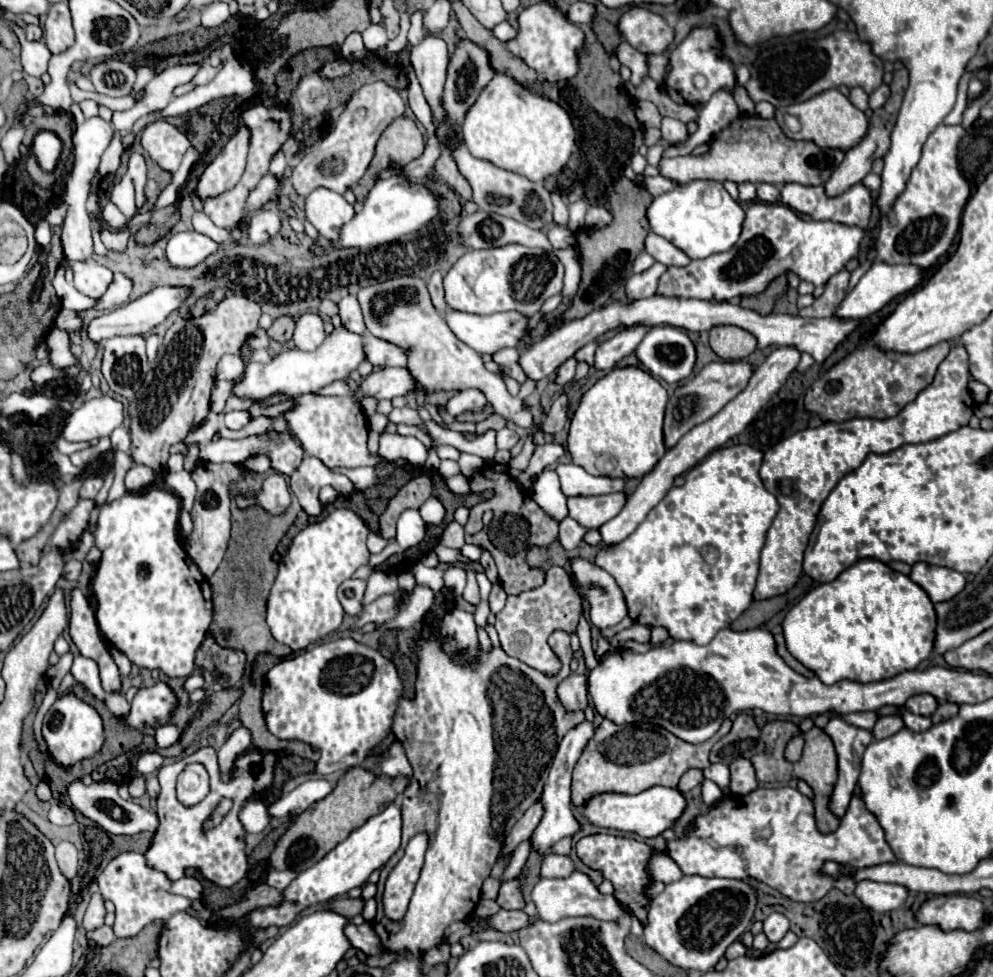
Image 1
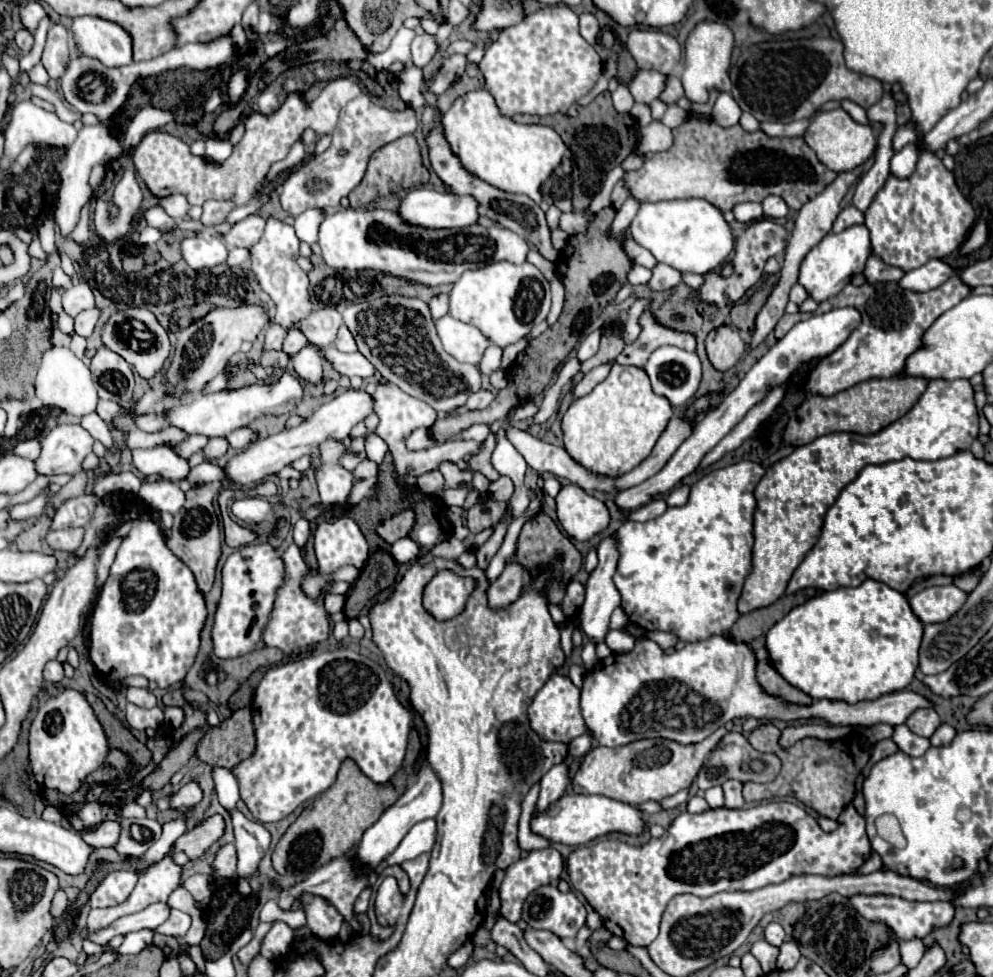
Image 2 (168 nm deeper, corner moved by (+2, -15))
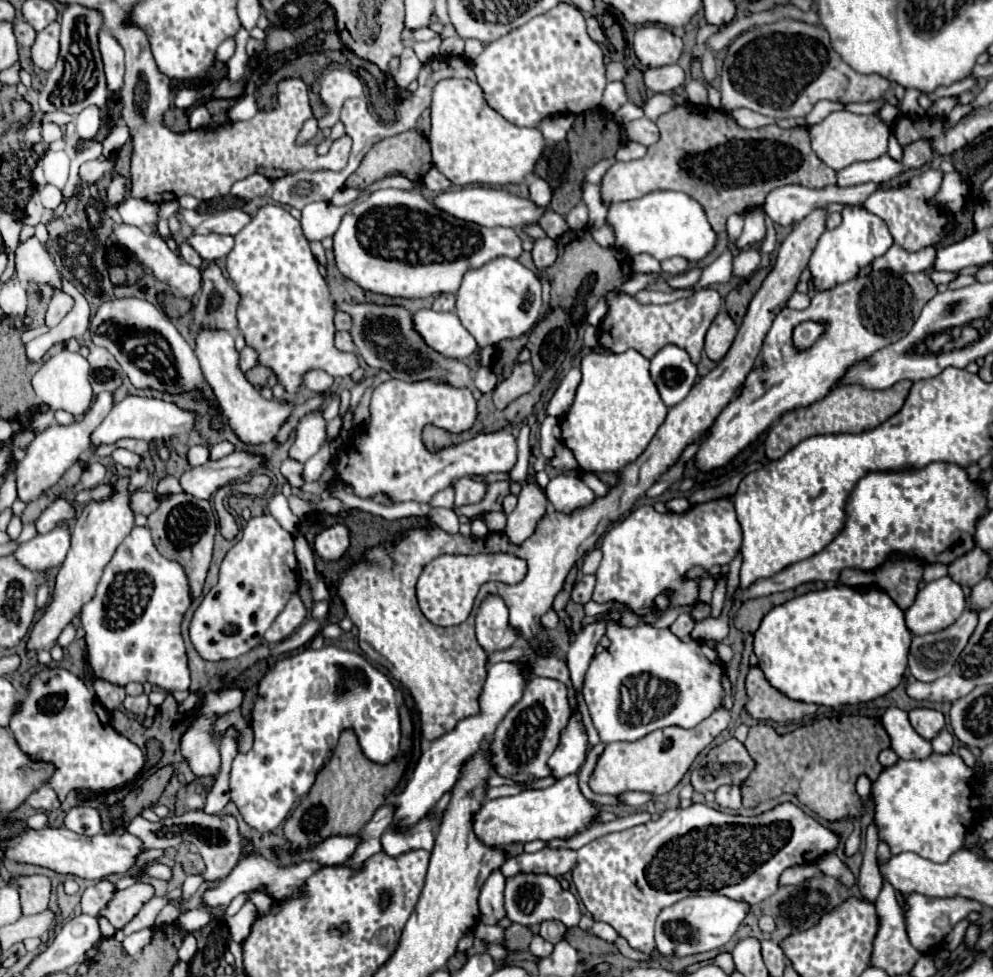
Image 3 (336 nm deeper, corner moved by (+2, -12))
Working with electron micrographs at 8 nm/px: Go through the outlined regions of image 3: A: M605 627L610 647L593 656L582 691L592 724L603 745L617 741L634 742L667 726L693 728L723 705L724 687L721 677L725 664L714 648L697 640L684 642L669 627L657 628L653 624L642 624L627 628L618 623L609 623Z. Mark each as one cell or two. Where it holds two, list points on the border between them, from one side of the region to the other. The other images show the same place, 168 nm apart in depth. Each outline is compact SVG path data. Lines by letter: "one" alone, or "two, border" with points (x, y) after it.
A: one

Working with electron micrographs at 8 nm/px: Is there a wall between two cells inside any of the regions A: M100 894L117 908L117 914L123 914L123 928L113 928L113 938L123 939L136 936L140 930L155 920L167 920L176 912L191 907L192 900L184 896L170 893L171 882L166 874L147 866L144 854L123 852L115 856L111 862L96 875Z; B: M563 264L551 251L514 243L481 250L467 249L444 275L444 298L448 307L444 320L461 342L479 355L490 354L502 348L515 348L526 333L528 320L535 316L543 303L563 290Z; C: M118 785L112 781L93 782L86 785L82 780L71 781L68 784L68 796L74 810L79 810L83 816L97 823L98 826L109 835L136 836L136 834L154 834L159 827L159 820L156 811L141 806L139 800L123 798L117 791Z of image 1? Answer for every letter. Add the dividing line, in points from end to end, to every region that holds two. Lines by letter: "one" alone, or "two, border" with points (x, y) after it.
A: one
B: two, border (448, 309), (452, 308), (480, 314), (513, 310), (528, 319)
C: one

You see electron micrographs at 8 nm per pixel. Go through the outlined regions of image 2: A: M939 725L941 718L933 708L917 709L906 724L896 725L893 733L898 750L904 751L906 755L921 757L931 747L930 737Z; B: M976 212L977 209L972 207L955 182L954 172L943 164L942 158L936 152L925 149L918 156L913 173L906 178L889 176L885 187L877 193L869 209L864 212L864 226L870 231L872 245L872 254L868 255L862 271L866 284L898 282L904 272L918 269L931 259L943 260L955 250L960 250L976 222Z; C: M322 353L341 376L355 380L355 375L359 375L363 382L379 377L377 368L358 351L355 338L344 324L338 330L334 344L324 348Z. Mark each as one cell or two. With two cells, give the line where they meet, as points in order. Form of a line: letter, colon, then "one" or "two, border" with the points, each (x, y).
A: two, border (906, 723), (917, 734), (929, 738)
B: two, border (872, 254), (884, 263), (896, 266), (903, 272)
C: two, border (333, 344), (338, 350), (343, 352), (357, 351)

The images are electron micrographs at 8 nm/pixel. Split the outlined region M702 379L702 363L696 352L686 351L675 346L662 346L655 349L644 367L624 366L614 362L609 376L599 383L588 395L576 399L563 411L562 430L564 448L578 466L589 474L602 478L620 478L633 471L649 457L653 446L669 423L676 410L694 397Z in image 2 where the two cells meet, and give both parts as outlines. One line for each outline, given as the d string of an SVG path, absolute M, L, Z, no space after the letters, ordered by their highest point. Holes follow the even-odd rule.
M675 346L655 349L644 367L656 395L666 397L676 410L694 397L702 379L702 363L696 352Z
M614 362L605 381L563 413L564 448L570 459L589 474L620 478L645 462L676 409L666 397L653 392L645 370Z

